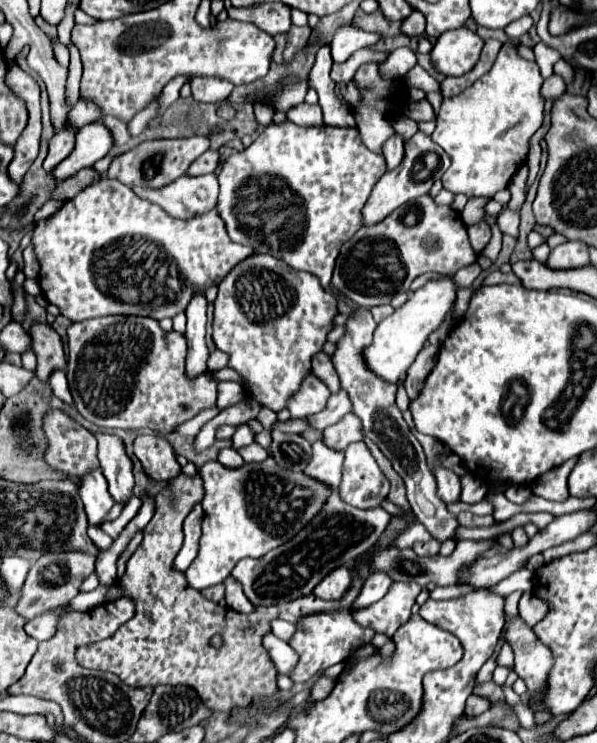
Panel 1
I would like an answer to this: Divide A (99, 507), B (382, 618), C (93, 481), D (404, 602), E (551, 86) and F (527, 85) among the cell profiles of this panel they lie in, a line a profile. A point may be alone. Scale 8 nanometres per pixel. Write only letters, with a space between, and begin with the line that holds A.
A C
B D
E
F

